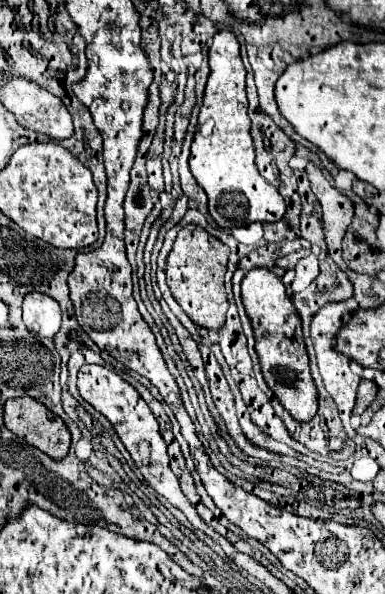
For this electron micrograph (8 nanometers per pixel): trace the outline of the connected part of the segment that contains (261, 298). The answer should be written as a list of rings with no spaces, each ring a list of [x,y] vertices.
[[[265,268],[251,270],[241,282],[241,300],[253,326],[255,350],[267,386],[297,422],[309,422],[317,414],[317,390],[309,372],[309,358],[301,336],[301,318],[285,294],[281,278]]]

